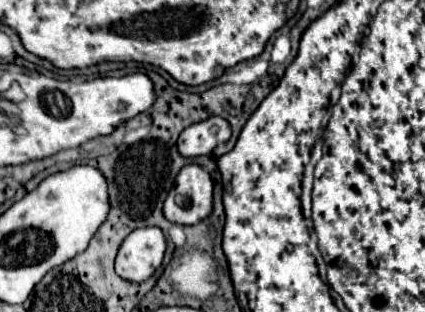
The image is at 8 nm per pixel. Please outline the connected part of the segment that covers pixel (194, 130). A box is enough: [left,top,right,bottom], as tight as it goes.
[179,117,231,157]

